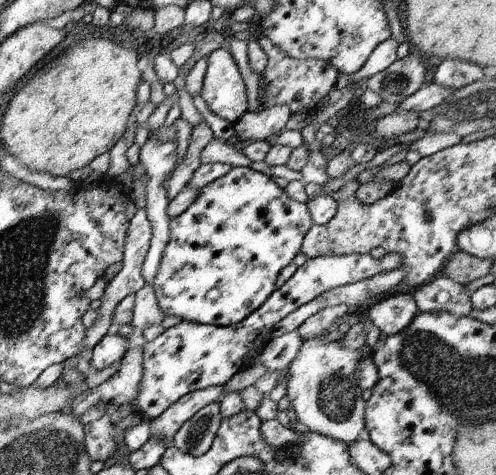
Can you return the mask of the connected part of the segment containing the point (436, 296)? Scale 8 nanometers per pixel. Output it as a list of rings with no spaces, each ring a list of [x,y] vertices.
[[[439,275],[432,282],[422,284],[412,292],[419,312],[448,312],[462,318],[468,316],[472,309],[473,297],[470,297],[464,285]]]

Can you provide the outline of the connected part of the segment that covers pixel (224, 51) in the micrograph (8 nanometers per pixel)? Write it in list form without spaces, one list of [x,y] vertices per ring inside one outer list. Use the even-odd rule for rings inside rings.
[[[227,45],[208,56],[208,70],[204,76],[201,98],[206,101],[212,114],[233,126],[248,110],[246,86]]]

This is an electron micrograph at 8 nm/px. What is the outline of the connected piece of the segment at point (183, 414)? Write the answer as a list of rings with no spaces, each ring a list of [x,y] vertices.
[[[226,383],[192,392],[184,396],[178,403],[172,404],[172,407],[168,408],[159,419],[152,420],[152,436],[162,438],[164,444],[172,444],[176,432],[186,420],[190,420],[204,406],[208,406],[212,402],[222,402],[222,398],[226,396],[225,385]]]

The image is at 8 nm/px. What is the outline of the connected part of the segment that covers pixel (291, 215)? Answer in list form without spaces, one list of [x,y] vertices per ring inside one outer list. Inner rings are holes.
[[[232,167],[230,172],[222,178],[214,180],[211,184],[204,186],[200,190],[200,196],[194,200],[194,203],[186,208],[180,216],[171,220],[171,242],[168,243],[167,254],[164,255],[163,268],[160,271],[159,278],[153,284],[158,304],[162,312],[166,315],[178,316],[182,321],[195,321],[204,325],[232,326],[242,323],[245,319],[263,307],[271,295],[275,292],[275,284],[282,269],[294,262],[303,250],[304,239],[311,231],[313,222],[308,210],[308,204],[292,200],[284,189],[276,185],[267,171],[255,167]]]

